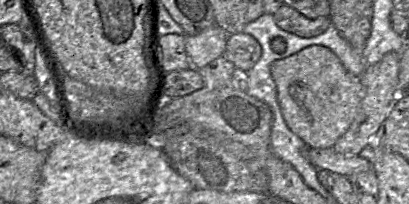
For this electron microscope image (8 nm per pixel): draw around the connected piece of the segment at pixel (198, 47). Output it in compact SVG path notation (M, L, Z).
M217 25L210 26L196 35L185 37L186 52L195 69L201 69L223 56L229 34Z

